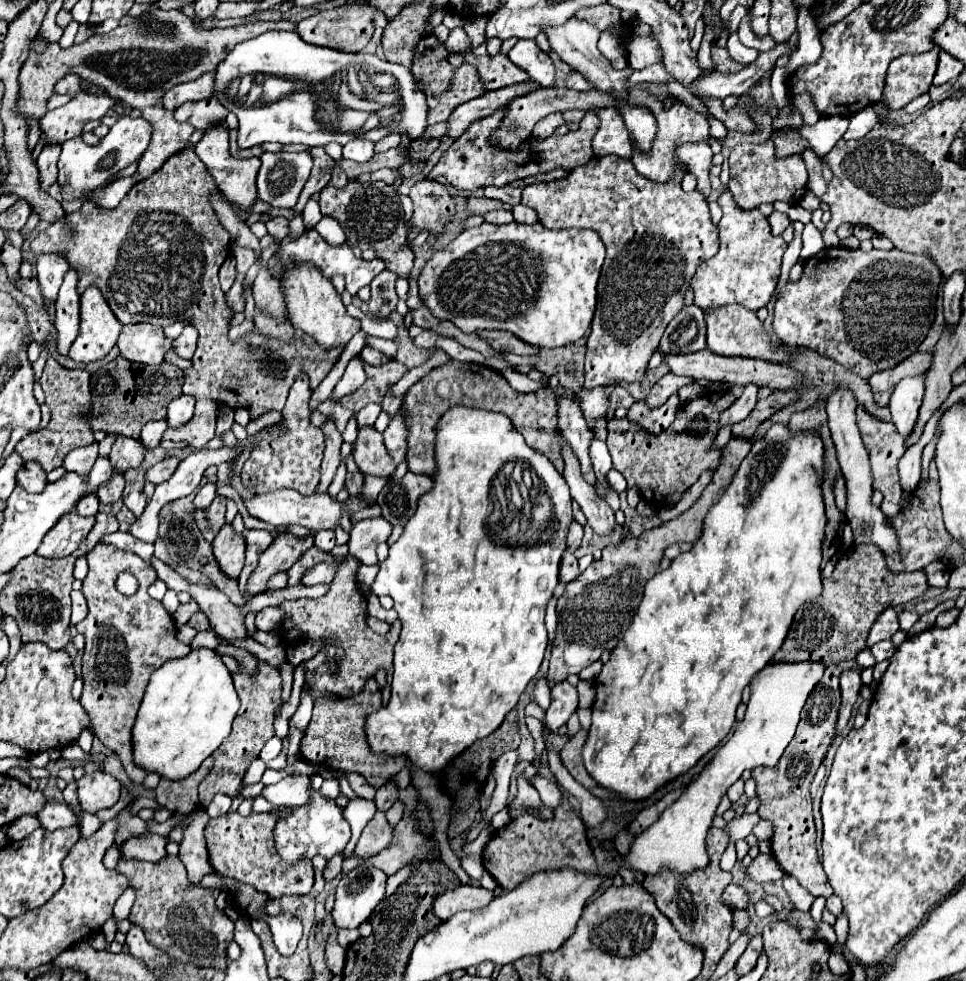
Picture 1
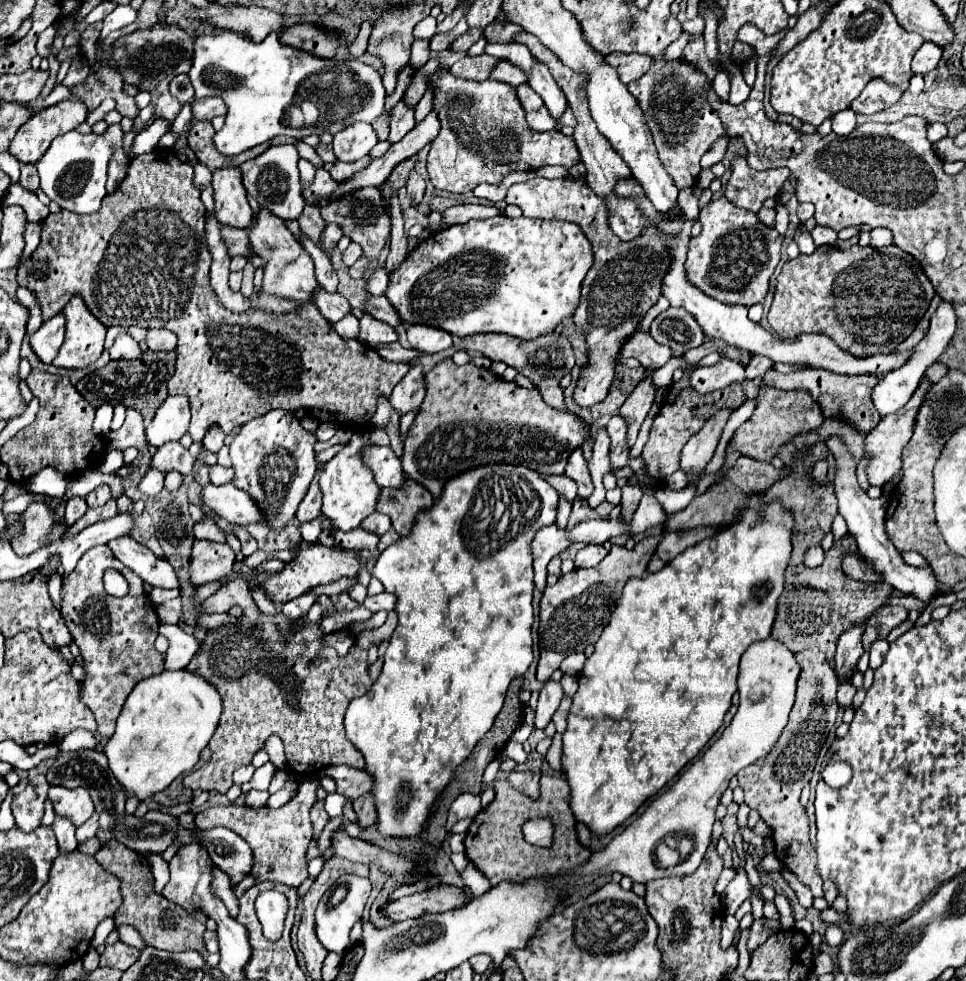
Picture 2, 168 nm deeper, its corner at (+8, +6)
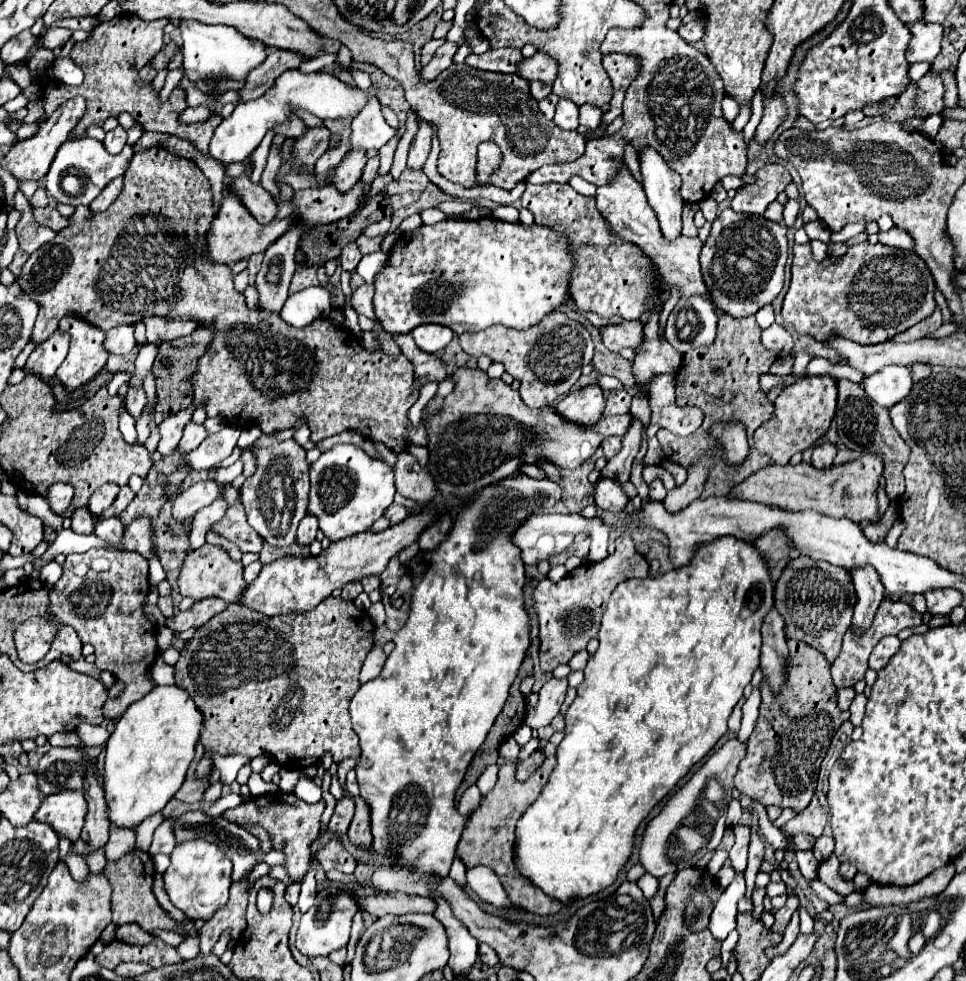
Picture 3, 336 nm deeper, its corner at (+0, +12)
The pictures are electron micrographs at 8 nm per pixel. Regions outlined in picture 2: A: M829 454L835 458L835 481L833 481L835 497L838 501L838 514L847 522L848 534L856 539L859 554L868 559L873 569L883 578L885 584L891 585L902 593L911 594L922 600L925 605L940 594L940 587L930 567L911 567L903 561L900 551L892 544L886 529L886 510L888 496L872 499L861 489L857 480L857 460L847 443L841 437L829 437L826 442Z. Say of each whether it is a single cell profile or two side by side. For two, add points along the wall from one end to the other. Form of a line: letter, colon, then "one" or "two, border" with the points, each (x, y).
A: one

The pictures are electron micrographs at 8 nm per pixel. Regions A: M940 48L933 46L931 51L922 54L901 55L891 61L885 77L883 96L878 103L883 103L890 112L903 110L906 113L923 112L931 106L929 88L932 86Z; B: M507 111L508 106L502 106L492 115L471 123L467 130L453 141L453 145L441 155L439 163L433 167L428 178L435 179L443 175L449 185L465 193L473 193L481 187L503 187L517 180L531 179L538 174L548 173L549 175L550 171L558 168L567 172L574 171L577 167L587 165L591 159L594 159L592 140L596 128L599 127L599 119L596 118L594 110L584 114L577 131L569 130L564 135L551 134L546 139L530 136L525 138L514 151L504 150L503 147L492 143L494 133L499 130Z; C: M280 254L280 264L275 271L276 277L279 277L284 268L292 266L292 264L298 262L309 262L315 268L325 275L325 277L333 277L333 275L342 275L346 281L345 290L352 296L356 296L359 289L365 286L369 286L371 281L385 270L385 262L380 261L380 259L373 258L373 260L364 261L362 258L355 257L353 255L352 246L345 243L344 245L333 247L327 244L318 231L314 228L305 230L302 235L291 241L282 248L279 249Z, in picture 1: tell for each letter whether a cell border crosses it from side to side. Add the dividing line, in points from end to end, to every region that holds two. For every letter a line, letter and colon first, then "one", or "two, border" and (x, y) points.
A: two, border (927, 93), (918, 94), (901, 109)
B: one
C: one

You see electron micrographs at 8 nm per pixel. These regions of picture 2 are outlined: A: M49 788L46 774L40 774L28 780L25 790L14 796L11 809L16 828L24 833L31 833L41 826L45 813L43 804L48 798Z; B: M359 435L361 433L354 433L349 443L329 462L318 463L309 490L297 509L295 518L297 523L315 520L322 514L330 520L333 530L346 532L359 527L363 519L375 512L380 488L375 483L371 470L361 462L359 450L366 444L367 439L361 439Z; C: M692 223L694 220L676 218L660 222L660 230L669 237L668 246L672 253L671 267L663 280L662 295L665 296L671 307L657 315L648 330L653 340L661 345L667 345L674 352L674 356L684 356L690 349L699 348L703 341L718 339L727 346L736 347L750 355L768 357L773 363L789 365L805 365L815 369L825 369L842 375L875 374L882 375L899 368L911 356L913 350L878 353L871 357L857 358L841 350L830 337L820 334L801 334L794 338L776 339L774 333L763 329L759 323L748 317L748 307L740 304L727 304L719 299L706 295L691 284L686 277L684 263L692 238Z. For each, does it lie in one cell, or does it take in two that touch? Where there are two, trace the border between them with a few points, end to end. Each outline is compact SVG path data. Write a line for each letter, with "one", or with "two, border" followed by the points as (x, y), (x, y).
A: one
B: two, border (326, 463), (318, 476), (321, 494), (321, 513)
C: two, border (671, 306), (684, 308), (698, 324), (705, 338)

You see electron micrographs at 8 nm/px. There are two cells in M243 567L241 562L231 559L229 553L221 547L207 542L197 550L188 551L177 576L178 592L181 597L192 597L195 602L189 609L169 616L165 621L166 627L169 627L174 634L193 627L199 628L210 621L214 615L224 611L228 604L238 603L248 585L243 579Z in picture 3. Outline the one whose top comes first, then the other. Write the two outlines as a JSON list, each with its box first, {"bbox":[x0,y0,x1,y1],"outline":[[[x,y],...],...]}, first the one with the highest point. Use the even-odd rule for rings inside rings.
[{"bbox":[177,542,248,605],"outline":[[[206,542],[203,547],[188,551],[177,576],[178,592],[181,597],[192,597],[195,602],[216,597],[223,599],[226,605],[238,603],[248,585],[243,579],[243,567],[241,562],[231,559],[221,547]]]},{"bbox":[165,597,226,634],"outline":[[[216,597],[201,599],[201,601],[194,602],[189,609],[169,616],[167,621],[165,621],[165,625],[169,627],[174,634],[179,634],[193,627],[199,628],[210,621],[214,615],[218,615],[220,611],[224,611],[226,606],[223,599]]]}]

